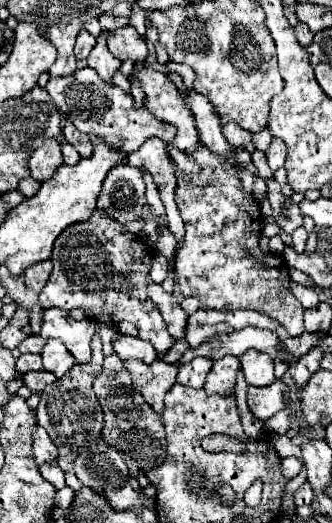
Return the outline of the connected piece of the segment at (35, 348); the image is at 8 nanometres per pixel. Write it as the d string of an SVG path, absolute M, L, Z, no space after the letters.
M31 335L27 337L21 345L19 345L19 351L21 353L41 353L41 347L47 343L47 339L43 339L41 335Z

